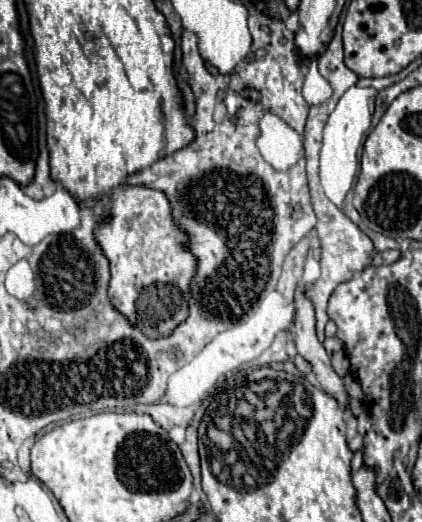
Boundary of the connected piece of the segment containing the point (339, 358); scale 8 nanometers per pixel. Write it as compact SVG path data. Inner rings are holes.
M344 351L332 353L332 367L334 367L334 371L336 371L340 377L348 375L348 371L350 371L350 363L348 363L348 357L346 357Z

